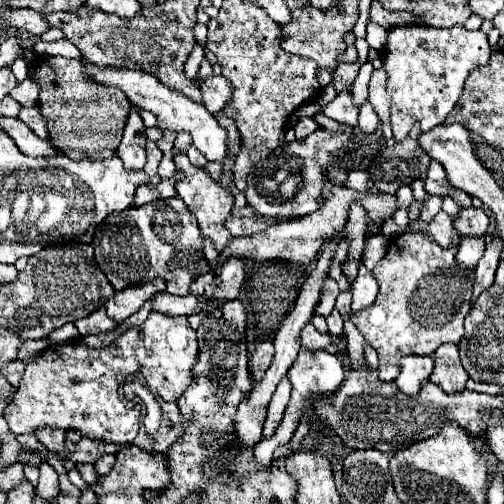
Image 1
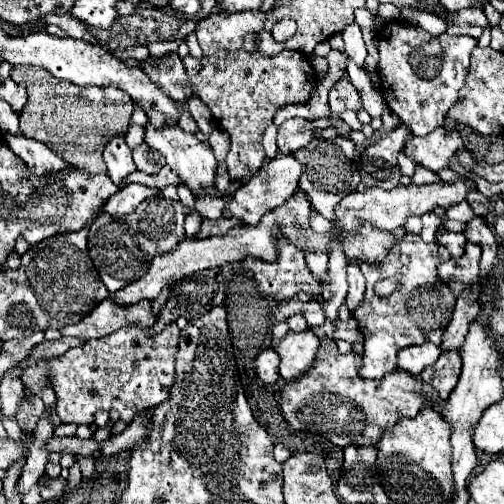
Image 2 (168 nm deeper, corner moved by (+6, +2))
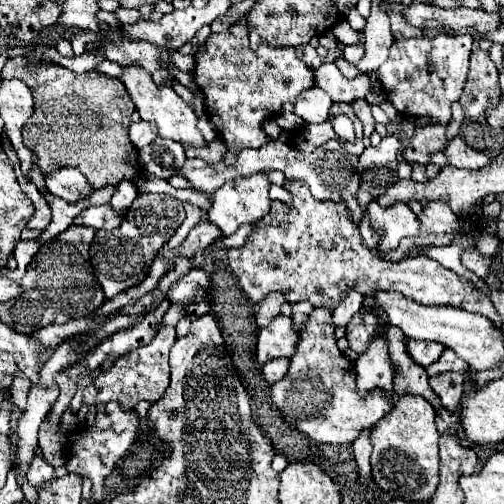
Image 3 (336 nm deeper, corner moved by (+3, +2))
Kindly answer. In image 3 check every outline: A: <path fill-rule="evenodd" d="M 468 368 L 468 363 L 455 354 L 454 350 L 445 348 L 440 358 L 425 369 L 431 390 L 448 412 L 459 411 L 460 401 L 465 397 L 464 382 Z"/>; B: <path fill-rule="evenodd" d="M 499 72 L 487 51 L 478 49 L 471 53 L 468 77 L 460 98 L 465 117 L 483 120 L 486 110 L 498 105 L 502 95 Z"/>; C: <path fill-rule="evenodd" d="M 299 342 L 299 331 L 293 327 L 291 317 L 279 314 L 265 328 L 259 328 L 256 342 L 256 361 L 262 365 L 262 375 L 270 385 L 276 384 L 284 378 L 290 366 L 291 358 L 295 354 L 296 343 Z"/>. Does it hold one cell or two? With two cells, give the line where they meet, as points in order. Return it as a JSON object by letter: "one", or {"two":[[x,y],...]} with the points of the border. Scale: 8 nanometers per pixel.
{"A":{"two":[[465,374],[460,371],[444,371],[429,377]]},"B":"one","C":{"two":[[290,359],[288,357],[274,358],[262,365]]}}

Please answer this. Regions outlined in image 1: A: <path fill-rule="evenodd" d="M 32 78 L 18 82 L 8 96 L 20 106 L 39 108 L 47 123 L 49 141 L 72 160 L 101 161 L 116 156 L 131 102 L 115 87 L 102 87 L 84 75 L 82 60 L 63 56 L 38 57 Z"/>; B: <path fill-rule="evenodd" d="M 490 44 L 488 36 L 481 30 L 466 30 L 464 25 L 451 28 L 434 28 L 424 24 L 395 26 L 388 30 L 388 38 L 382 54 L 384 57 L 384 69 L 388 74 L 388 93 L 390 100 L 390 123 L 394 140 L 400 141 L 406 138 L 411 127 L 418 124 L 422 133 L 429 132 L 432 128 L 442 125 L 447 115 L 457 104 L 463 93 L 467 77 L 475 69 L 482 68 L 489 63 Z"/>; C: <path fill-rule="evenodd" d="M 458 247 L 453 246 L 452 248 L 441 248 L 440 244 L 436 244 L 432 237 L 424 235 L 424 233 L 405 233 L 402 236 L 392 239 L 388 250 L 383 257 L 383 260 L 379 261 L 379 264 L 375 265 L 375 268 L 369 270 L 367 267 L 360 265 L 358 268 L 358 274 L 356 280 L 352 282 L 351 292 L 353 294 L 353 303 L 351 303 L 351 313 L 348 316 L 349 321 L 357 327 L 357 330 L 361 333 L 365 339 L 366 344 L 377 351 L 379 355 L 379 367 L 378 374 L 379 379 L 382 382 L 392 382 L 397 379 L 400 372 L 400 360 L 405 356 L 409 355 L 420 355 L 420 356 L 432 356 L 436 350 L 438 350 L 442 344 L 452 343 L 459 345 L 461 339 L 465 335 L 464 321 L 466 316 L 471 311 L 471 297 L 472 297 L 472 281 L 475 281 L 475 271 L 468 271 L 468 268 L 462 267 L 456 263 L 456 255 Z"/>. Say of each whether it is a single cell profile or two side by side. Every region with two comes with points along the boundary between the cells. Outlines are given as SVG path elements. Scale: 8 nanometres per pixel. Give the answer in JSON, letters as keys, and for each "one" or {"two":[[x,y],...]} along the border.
{"A":{"two":[[31,79],[39,87],[37,106]]},"B":"one","C":{"two":[[372,270],[371,274],[378,285],[376,296],[371,303],[359,311],[351,312]]}}

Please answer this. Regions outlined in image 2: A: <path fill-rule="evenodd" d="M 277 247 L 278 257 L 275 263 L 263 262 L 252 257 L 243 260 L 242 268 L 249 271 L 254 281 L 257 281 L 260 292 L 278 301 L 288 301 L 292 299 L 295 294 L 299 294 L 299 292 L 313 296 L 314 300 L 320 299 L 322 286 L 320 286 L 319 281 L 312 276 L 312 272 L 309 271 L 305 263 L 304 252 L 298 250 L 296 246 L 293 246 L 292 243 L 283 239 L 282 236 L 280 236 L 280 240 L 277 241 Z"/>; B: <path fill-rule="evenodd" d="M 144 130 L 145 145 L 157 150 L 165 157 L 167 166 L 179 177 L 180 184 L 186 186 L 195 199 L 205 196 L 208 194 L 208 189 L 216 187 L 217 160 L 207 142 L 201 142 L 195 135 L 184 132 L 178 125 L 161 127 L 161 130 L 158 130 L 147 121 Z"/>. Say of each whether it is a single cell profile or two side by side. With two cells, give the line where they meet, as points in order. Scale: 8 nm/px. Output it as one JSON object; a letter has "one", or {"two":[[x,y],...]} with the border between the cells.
{"A":"one","B":"one"}

